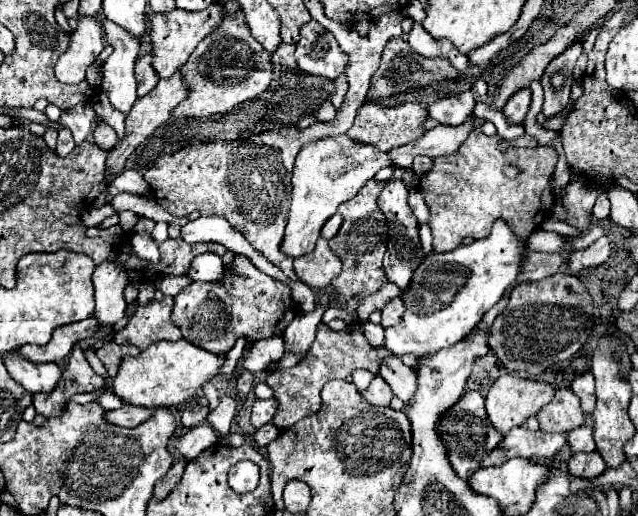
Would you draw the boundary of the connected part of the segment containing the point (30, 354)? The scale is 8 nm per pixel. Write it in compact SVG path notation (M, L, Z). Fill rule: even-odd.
M89 317L81 323L73 323L73 325L65 325L65 327L57 327L57 331L53 331L53 339L45 345L45 347L37 347L37 345L25 345L21 349L17 349L17 353L33 363L47 363L47 361L61 361L65 355L69 355L71 347L87 337L91 337L97 331L97 319Z

